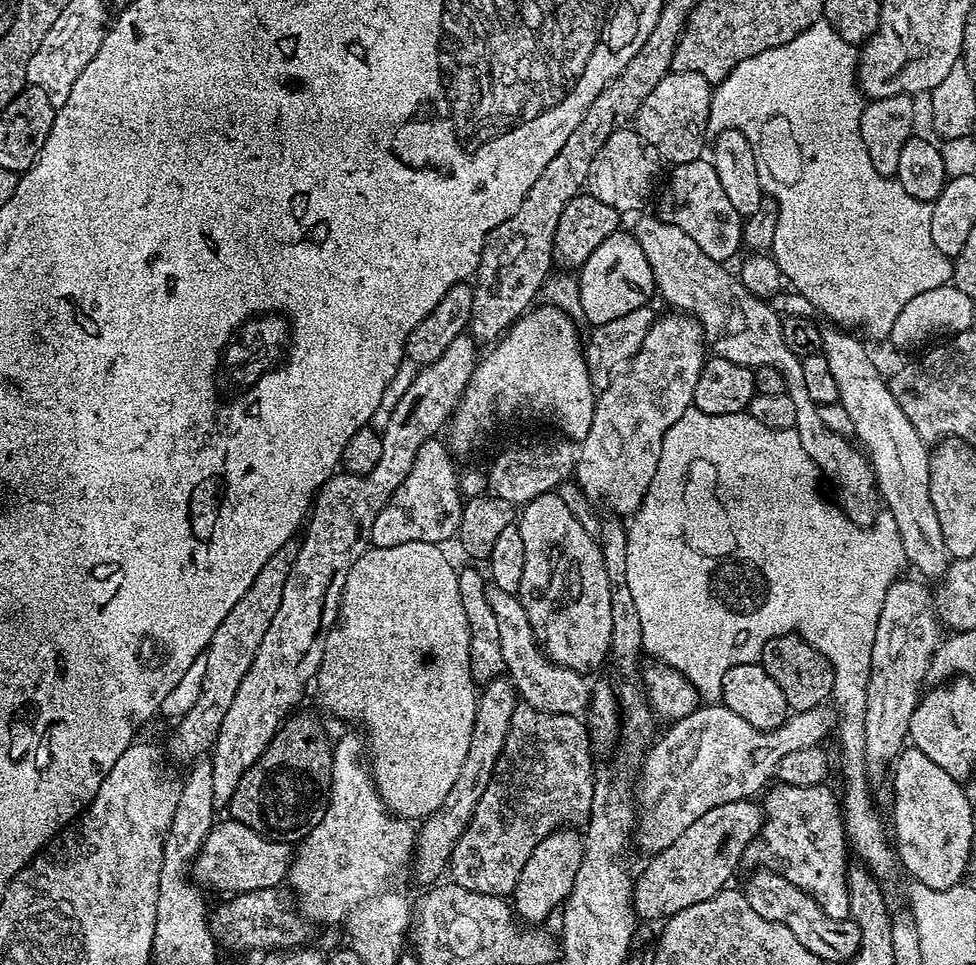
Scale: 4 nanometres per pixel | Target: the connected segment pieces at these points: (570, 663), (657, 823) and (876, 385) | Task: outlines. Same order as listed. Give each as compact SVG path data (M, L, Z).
M549 494L547 496L539 496L523 505L518 512L518 527L522 534L522 546L526 550L526 566L522 570L522 586L518 593L521 600L528 602L531 601L531 596L536 596L536 605L531 605L530 615L532 623L544 635L544 644L542 640L542 648L546 653L547 659L551 660L553 664L558 665L560 668L569 668L572 672L581 674L588 674L591 668L596 668L600 663L609 659L612 643L610 642L610 582L606 578L606 566L604 565L604 553L594 537L590 537L582 530L581 523L573 514L570 514L569 507L562 502L562 498L557 494Z
M723 702L705 703L686 714L686 718L671 721L665 727L668 729L661 734L660 741L657 744L655 741L643 757L646 775L668 777L665 780L654 781L652 788L644 792L645 808L641 807L638 812L639 832L636 842L639 842L648 854L669 851L679 843L688 828L698 818L702 818L702 814L706 814L706 810L714 810L714 806L722 806L726 802L752 798L763 793L769 787L768 779L772 780L776 776L776 767L786 754L802 747L817 745L821 741L820 738L827 734L828 727L831 724L831 728L833 727L834 720L828 717L826 709L827 707L821 706L789 715L782 726L769 732L750 726L750 722L738 718L738 714L734 714L734 710L730 710Z
M826 326L821 329L823 346L820 352L829 363L830 374L834 375L834 380L838 384L839 404L846 408L853 424L855 437L857 439L859 437L863 442L861 445L876 476L877 493L883 505L885 502L887 506L885 509L889 516L894 518L895 528L902 538L905 561L930 578L943 579L951 559L943 541L938 514L934 512L929 474L929 447L914 430L913 424L906 418L902 408L898 406L897 400L893 398L893 392L889 390L888 380L882 376L867 348L856 337L846 333L849 331L836 326L828 327L830 328Z

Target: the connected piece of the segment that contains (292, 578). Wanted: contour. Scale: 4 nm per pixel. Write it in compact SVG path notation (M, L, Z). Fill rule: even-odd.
M461 334L458 338L454 338L454 342L450 342L450 346L446 346L446 351L442 353L442 358L438 358L438 362L423 365L423 367L417 371L414 382L410 382L410 390L406 390L406 394L402 394L402 399L398 401L398 406L394 406L394 414L390 414L390 422L386 422L386 426L382 429L382 458L378 458L378 466L374 466L374 470L370 470L370 474L366 474L365 476L334 474L320 487L319 492L317 492L316 499L310 509L310 515L306 520L306 527L302 532L304 540L301 539L299 541L300 549L298 550L298 558L294 558L292 569L286 578L286 586L282 590L282 606L278 606L278 610L274 614L274 622L270 622L270 630L266 630L266 635L262 638L262 646L258 646L258 654L254 658L250 670L246 670L246 678L242 678L242 686L238 686L238 694L234 694L234 698L230 702L230 710L226 710L226 718L222 718L222 726L218 730L216 743L210 752L210 759L213 764L213 802L216 806L226 806L232 801L232 795L234 794L234 790L238 790L238 782L242 778L242 774L246 770L250 770L250 766L254 766L254 762L266 750L266 746L274 738L274 734L280 729L281 724L283 724L289 716L293 715L294 709L297 707L295 704L299 702L300 695L304 692L304 687L306 687L307 684L309 687L309 685L315 681L316 673L320 670L320 663L322 662L322 654L326 646L328 632L336 624L340 614L342 590L346 586L346 574L350 574L350 566L354 566L357 558L362 555L362 553L368 551L376 512L382 510L382 506L386 506L386 502L392 497L394 490L398 490L398 486L402 486L406 474L410 474L410 466L414 466L414 454L418 450L418 446L422 446L422 442L439 437L441 433L445 431L446 425L451 421L452 411L458 406L458 402L462 398L462 394L466 390L466 386L470 382L470 378L476 369L478 363L476 348L478 348L477 341L473 340L471 335Z

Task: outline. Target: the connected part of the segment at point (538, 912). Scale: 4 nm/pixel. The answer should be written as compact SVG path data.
M561 827L552 832L538 846L534 846L534 854L526 858L526 866L522 866L522 874L518 874L518 882L510 889L510 904L515 915L524 922L544 922L552 911L559 909L567 900L574 886L574 878L578 874L578 866L584 857L584 840L576 832Z

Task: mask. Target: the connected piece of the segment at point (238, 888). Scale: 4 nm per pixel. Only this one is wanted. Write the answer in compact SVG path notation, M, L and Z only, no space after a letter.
M231 818L225 821L225 824L217 823L209 830L200 851L194 856L190 872L195 883L205 889L208 887L217 888L220 892L232 892L228 894L275 889L276 883L283 881L288 875L289 845L279 840L269 840Z

